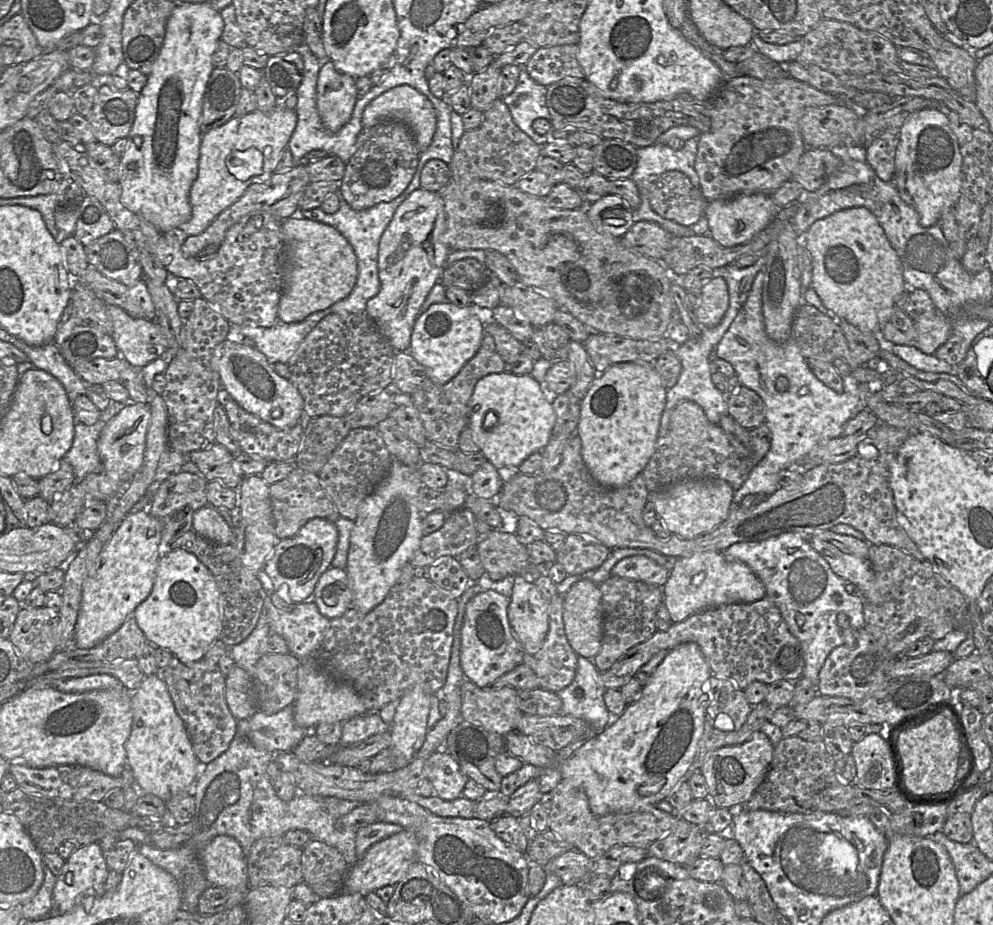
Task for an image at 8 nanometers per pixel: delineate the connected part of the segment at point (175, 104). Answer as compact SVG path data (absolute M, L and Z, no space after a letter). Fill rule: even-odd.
M178 2L167 21L166 32L163 45L159 52L157 59L155 60L151 73L147 76L147 82L138 96L138 101L135 111L135 120L128 135L128 145L120 159L120 177L119 184L121 186L121 202L122 204L137 214L143 217L146 221L150 222L161 232L178 231L178 227L187 222L192 215L192 207L189 201L189 193L193 182L198 175L198 163L200 156L200 145L202 140L202 109L204 94L206 91L209 77L214 69L212 63L212 55L214 54L218 41L221 39L221 34L224 28L224 21L220 15L220 12L214 9L209 2ZM141 136L142 143L140 146L136 146L135 137ZM135 163L135 169L129 169L129 164Z

